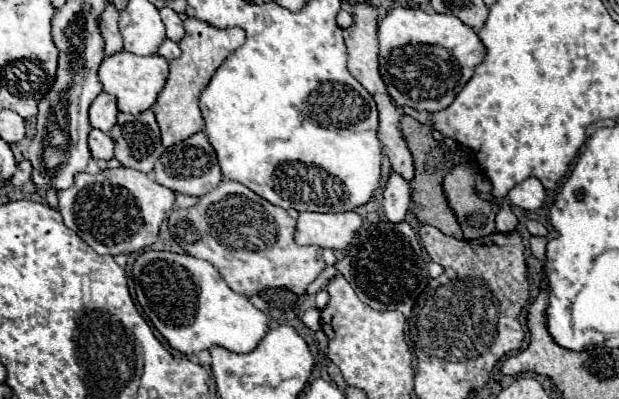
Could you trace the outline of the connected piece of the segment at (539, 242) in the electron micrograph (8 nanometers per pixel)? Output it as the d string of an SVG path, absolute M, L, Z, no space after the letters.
M553 229L550 230L550 233L546 237L531 235L531 237L529 237L529 247L531 247L531 253L533 253L537 259L545 261L545 245L547 245L547 241L557 237L557 235L558 233Z

